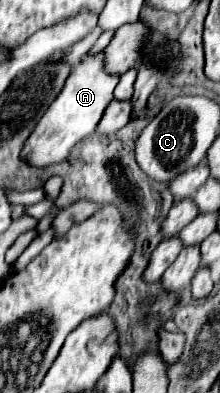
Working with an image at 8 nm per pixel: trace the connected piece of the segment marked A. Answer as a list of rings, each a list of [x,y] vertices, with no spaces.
[[[99,52],[99,54],[83,58],[77,66],[71,68],[65,88],[61,90],[57,100],[53,100],[53,104],[43,114],[43,118],[39,120],[33,134],[27,138],[27,142],[23,146],[21,158],[27,164],[43,168],[43,166],[49,166],[55,162],[63,162],[63,160],[67,160],[69,152],[73,150],[73,146],[77,142],[81,142],[85,136],[95,132],[105,108],[113,100],[113,90],[119,82],[119,76],[105,72],[103,60],[105,60],[105,56],[103,56],[103,52]]]

